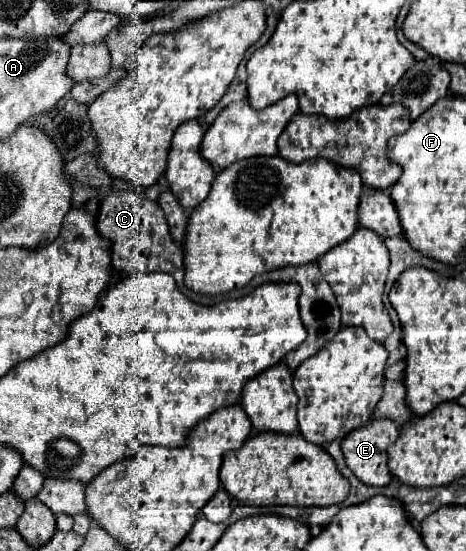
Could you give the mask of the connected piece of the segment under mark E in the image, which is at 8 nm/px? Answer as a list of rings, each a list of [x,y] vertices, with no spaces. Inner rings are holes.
[[[373,418],[367,426],[353,430],[351,434],[347,434],[347,438],[341,440],[341,450],[347,466],[363,484],[387,486],[391,482],[391,474],[387,470],[387,450],[397,442],[397,438],[399,438],[399,426],[395,422]]]

